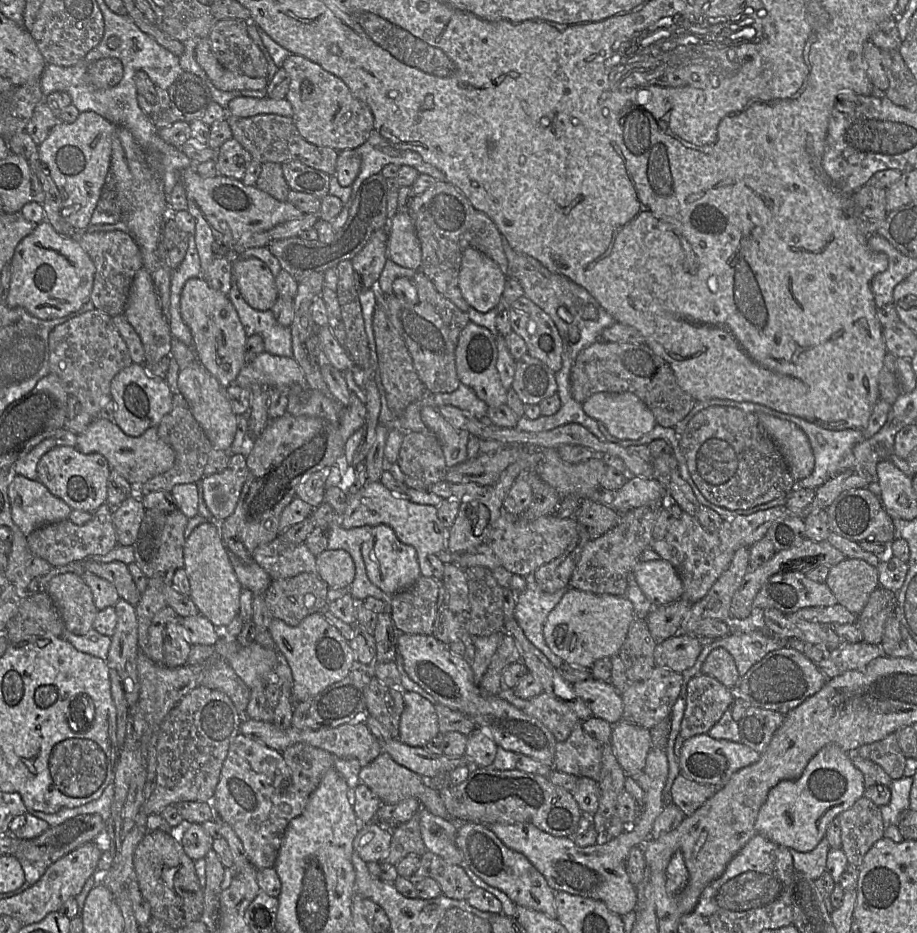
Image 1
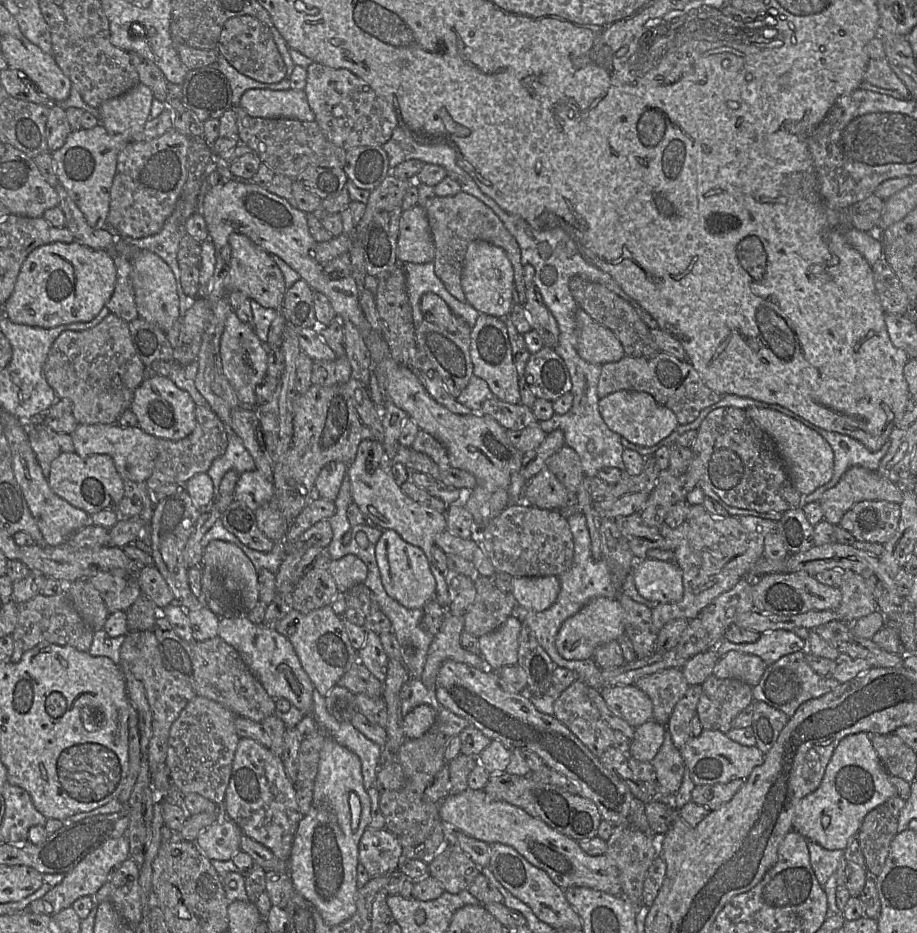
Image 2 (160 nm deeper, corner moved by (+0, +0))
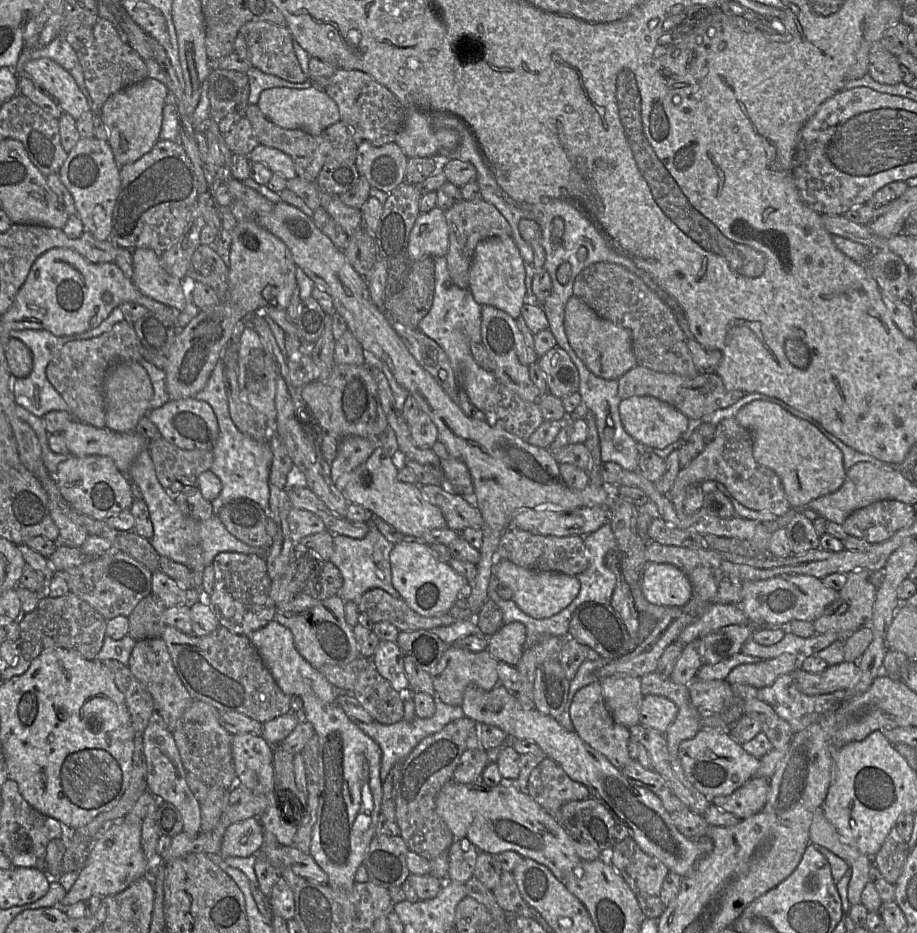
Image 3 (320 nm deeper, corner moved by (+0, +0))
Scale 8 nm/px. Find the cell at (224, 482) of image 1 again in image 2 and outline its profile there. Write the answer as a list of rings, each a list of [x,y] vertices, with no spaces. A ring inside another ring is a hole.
[[[259,470],[239,474],[235,486],[235,500],[244,503],[252,510],[267,503],[274,495],[274,485]]]

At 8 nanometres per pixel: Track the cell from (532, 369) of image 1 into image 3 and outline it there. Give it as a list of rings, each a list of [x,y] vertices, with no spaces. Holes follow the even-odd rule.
[[[552,348],[537,363],[545,374],[547,393],[562,399],[579,390],[579,371],[564,349]]]

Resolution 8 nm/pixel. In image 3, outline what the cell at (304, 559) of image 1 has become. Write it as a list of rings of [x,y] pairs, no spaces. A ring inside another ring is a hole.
[[[240,497],[224,505],[217,515],[229,533],[249,546],[268,549],[272,537],[266,531],[264,510],[255,501]]]

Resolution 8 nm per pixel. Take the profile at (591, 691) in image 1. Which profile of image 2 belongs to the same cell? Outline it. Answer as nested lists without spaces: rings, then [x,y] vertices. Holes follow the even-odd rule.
[[[634,685],[604,687],[600,694],[610,711],[634,728],[653,719],[651,699]]]

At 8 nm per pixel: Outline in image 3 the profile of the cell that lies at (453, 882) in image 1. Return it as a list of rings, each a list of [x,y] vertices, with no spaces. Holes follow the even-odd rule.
[[[455,839],[448,849],[447,881],[466,883],[474,876],[480,851],[467,839]]]

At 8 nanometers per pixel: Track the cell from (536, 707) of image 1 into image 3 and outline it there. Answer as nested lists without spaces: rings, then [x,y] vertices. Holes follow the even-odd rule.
[[[600,681],[593,682],[577,691],[570,705],[569,715],[578,736],[603,754],[616,768],[622,771],[636,761],[629,756],[628,743],[631,734],[628,728],[614,720],[605,704]]]

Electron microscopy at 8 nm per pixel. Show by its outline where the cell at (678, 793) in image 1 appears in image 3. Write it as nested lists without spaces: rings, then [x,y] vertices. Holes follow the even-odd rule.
[[[753,777],[728,796],[711,799],[712,805],[729,812],[739,819],[749,818],[760,812],[769,794],[769,779]]]

